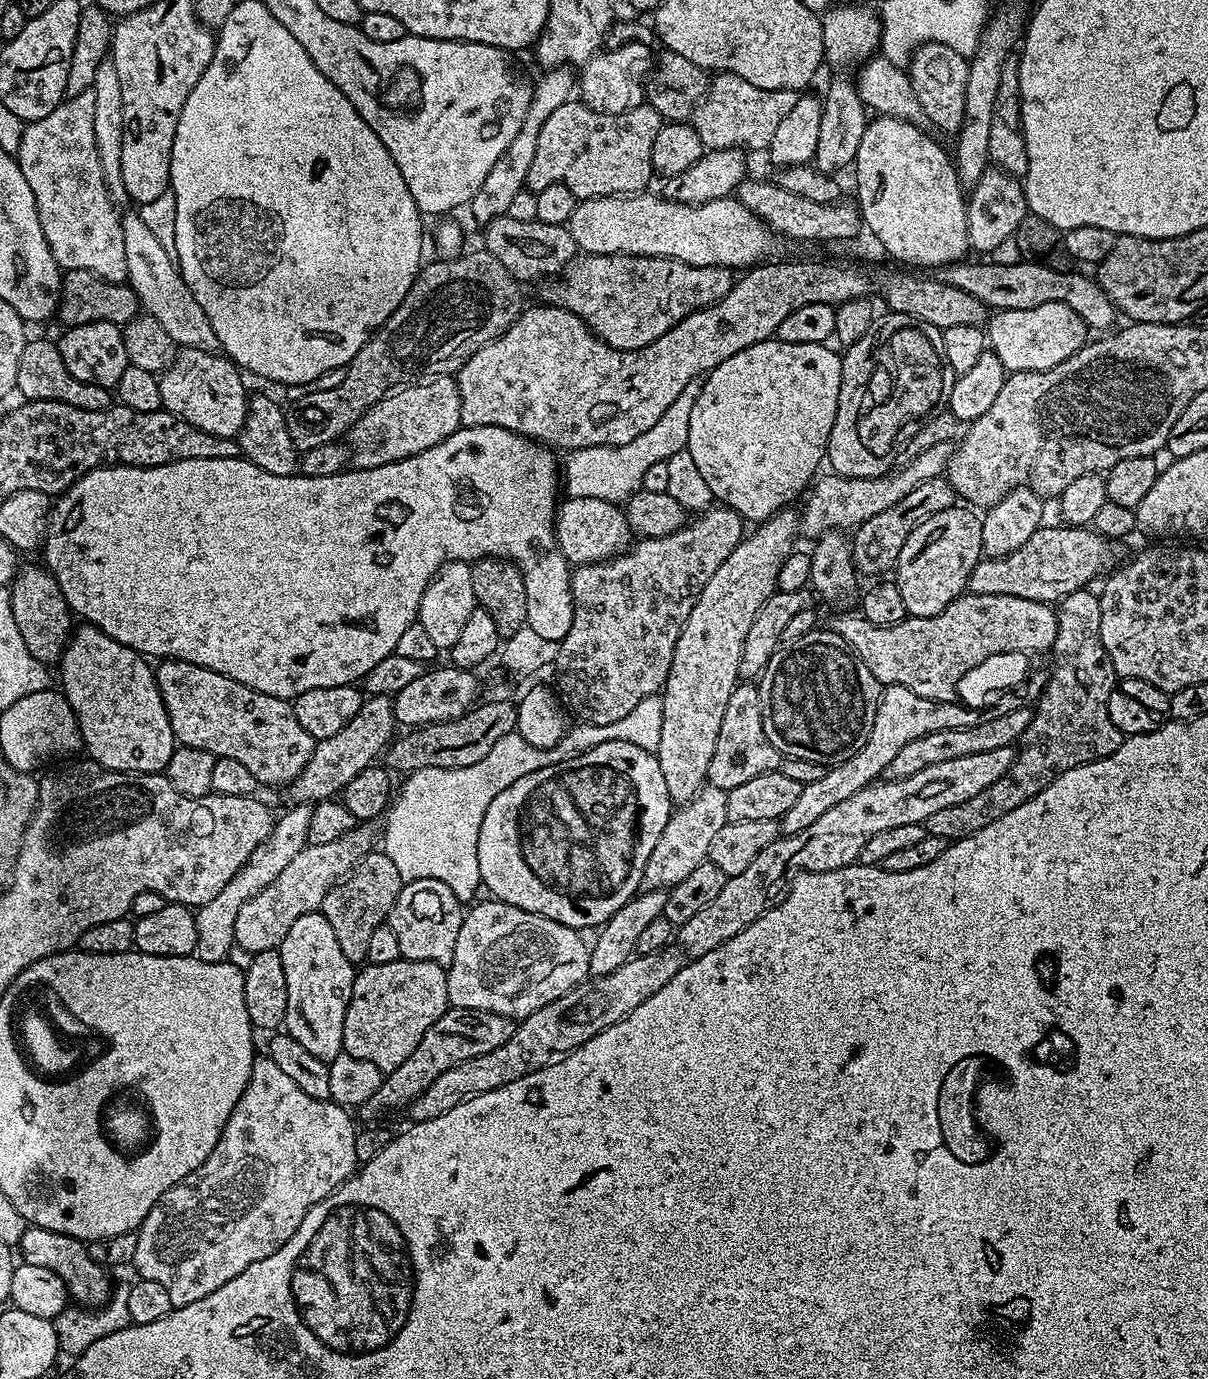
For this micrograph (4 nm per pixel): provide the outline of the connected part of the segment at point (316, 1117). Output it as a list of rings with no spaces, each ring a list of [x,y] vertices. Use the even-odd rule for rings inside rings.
[[[257,1055],[252,1062],[250,1082],[246,1082],[246,1090],[238,1098],[238,1106],[234,1106],[214,1150],[210,1150],[210,1158],[198,1170],[186,1174],[182,1182],[170,1186],[141,1222],[136,1232],[138,1250],[132,1259],[135,1275],[160,1283],[170,1293],[173,1308],[181,1308],[206,1298],[206,1294],[214,1294],[218,1286],[238,1278],[246,1266],[270,1258],[270,1254],[290,1242],[309,1210],[357,1171],[354,1142],[358,1124],[352,1116],[343,1104],[302,1094],[268,1055]]]

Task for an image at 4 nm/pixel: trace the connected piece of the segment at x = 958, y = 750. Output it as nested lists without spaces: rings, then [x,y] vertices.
[[[1012,708],[1009,712],[1001,711],[989,721],[978,722],[974,726],[962,726],[954,730],[938,730],[934,734],[922,734],[922,738],[914,738],[914,742],[902,746],[898,755],[886,766],[884,776],[889,780],[910,778],[910,774],[918,774],[918,770],[926,770],[926,766],[934,766],[934,762],[950,762],[950,758],[966,758],[966,754],[982,754],[986,750],[1011,748],[1019,741],[1021,734],[1030,726],[1033,709]]]

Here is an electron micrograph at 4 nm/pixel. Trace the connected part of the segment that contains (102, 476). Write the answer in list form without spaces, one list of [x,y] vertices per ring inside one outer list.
[[[474,426],[473,428],[460,427],[457,432],[450,434],[438,446],[430,446],[430,450],[422,450],[422,454],[414,454],[410,458],[402,458],[398,462],[390,462],[386,466],[374,466],[373,468],[352,468],[338,474],[330,474],[326,478],[308,477],[301,474],[295,476],[279,476],[278,474],[266,474],[258,466],[251,464],[249,460],[240,456],[234,458],[190,458],[189,460],[179,460],[170,462],[162,466],[153,468],[131,468],[129,464],[112,464],[111,466],[101,466],[91,468],[89,472],[78,477],[70,487],[61,492],[58,499],[51,505],[50,515],[46,521],[46,535],[42,541],[42,553],[44,552],[43,563],[46,565],[53,578],[58,582],[62,594],[66,598],[68,607],[72,609],[81,621],[87,622],[91,627],[102,630],[114,638],[114,642],[122,642],[122,646],[130,646],[130,650],[140,653],[145,658],[163,658],[165,660],[185,660],[194,666],[206,666],[206,670],[214,670],[218,674],[226,674],[226,678],[243,680],[246,686],[258,688],[262,694],[273,696],[276,692],[292,692],[295,696],[306,694],[306,690],[318,690],[322,686],[346,686],[355,685],[363,681],[364,676],[377,666],[378,662],[386,658],[386,654],[395,652],[398,646],[398,637],[406,631],[406,626],[417,623],[422,594],[426,586],[434,578],[434,574],[447,564],[449,560],[463,560],[465,562],[475,562],[484,560],[487,556],[503,556],[504,559],[512,561],[520,568],[526,582],[526,610],[528,611],[527,625],[532,627],[539,637],[548,638],[557,642],[566,638],[570,630],[570,622],[574,618],[574,606],[572,605],[572,573],[568,559],[556,546],[556,510],[558,499],[556,492],[562,488],[562,468],[556,464],[557,453],[549,448],[547,444],[539,444],[537,440],[530,440],[527,436],[520,436],[517,432],[506,430],[502,426]]]

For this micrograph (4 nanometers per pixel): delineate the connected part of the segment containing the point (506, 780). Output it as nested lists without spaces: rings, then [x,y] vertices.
[[[515,731],[498,738],[498,742],[474,766],[461,768],[427,768],[407,773],[404,785],[399,785],[386,813],[382,850],[394,862],[405,882],[418,878],[438,878],[454,890],[454,898],[472,902],[479,884],[478,834],[482,818],[490,810],[490,802],[510,786],[514,786],[516,769]]]

